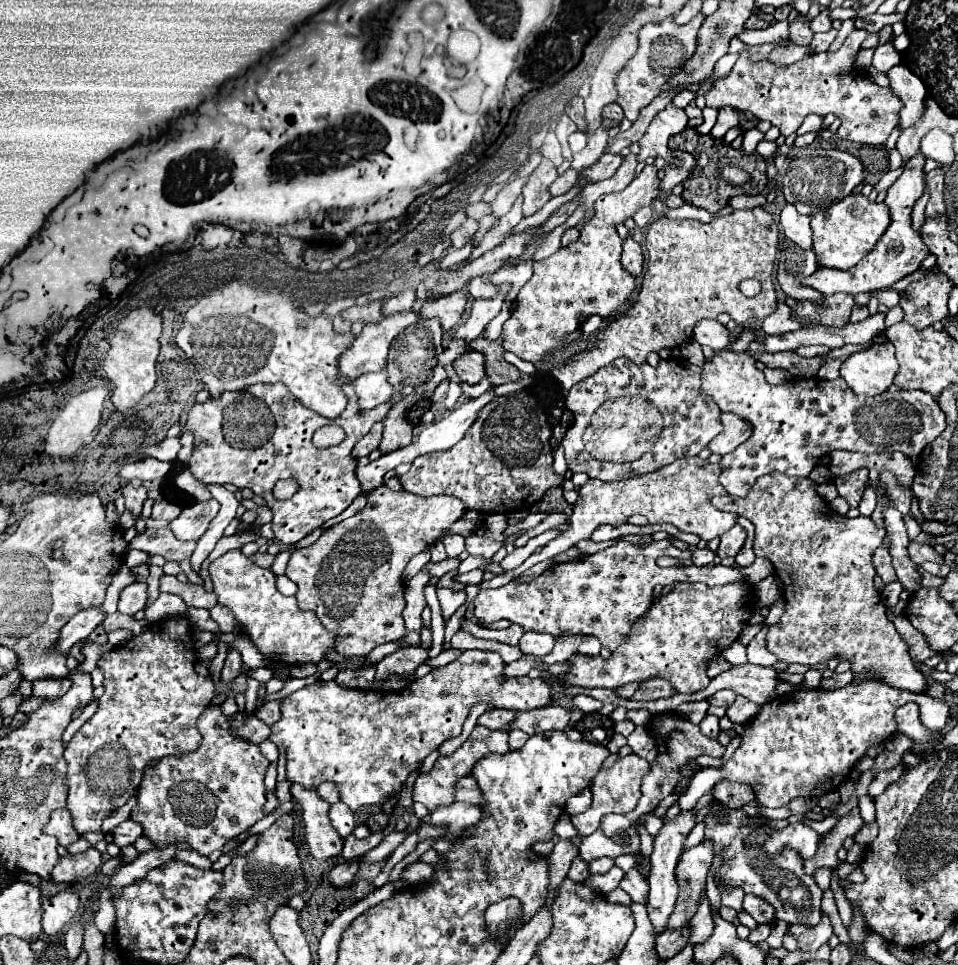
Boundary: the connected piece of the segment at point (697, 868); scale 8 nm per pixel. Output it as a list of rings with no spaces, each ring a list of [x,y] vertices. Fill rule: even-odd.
[[[709,840],[683,852],[675,868],[675,878],[679,880],[679,896],[665,930],[679,930],[693,918],[705,894],[705,880],[711,864],[713,864],[713,844]]]

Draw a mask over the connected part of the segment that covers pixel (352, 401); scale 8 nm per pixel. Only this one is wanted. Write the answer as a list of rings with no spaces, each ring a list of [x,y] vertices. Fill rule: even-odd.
[[[281,382],[255,384],[255,386],[243,388],[239,392],[223,392],[223,396],[209,398],[207,402],[195,402],[189,410],[187,424],[185,424],[185,428],[193,434],[193,454],[187,460],[189,470],[203,484],[227,484],[229,482],[229,484],[235,484],[239,490],[251,488],[253,494],[263,496],[267,500],[267,508],[273,512],[273,532],[275,532],[277,542],[281,542],[285,546],[293,546],[295,542],[305,538],[309,532],[319,528],[325,520],[341,514],[361,494],[361,484],[355,476],[357,460],[351,458],[351,450],[353,450],[355,442],[363,434],[367,434],[373,424],[381,422],[393,406],[391,402],[383,402],[383,404],[363,412],[357,404],[353,384],[345,384],[343,390],[345,390],[349,402],[347,402],[347,408],[343,410],[343,414],[339,414],[335,420],[327,420],[327,418],[319,416],[317,412],[305,408],[295,396],[291,396],[287,386]],[[323,424],[339,424],[341,428],[345,428],[347,438],[337,446],[317,448],[311,442],[311,436]],[[285,478],[297,480],[299,492],[289,500],[275,500],[273,486],[277,480],[285,480]]]

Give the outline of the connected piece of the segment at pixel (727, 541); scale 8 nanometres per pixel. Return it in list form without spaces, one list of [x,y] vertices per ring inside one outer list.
[[[735,524],[729,532],[725,532],[725,534],[721,536],[721,544],[719,544],[717,556],[719,556],[721,560],[727,558],[727,556],[737,556],[737,552],[741,550],[741,546],[743,546],[743,542],[745,542],[745,536],[747,536],[747,532],[745,532],[739,524]]]

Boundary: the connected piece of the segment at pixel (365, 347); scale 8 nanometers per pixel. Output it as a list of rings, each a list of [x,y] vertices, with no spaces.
[[[411,310],[385,316],[375,324],[365,324],[363,332],[355,338],[355,344],[339,358],[341,374],[355,380],[365,372],[377,372],[385,368],[387,352],[393,338],[417,320],[419,314]]]

